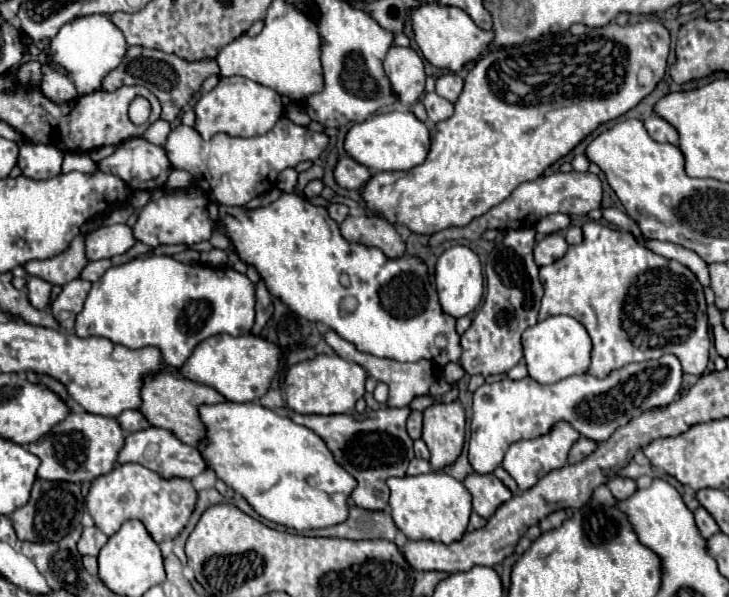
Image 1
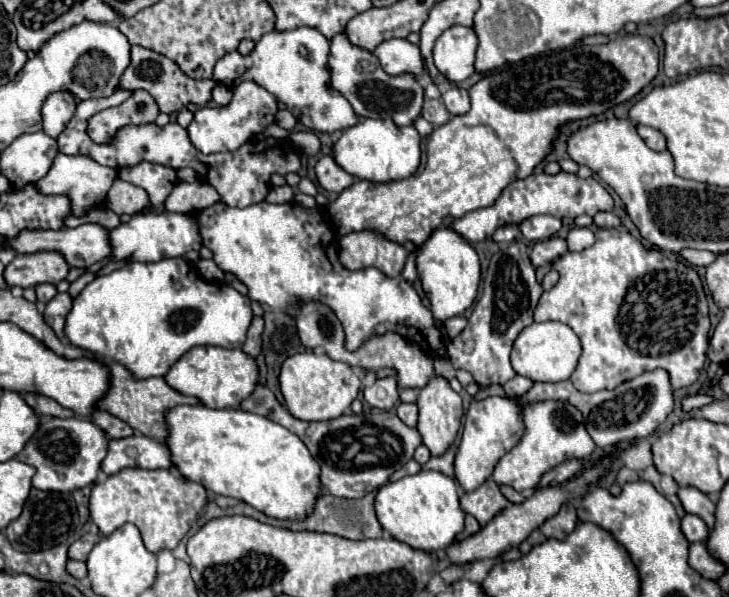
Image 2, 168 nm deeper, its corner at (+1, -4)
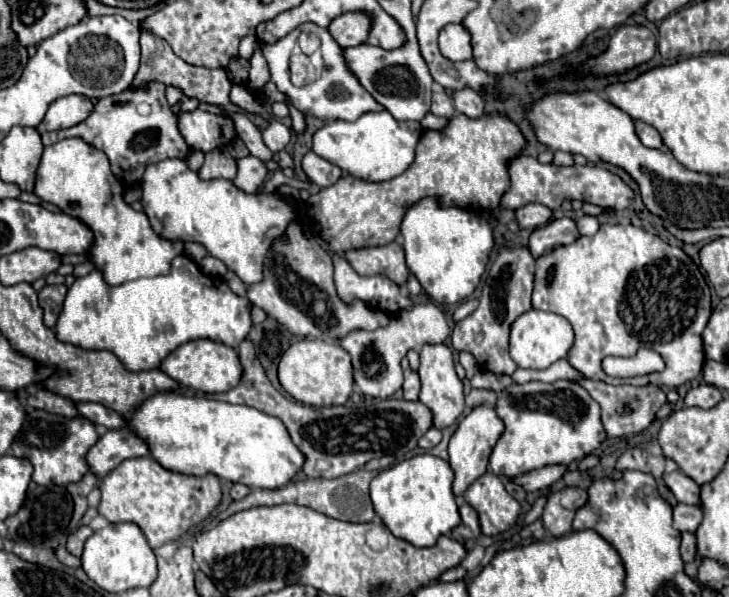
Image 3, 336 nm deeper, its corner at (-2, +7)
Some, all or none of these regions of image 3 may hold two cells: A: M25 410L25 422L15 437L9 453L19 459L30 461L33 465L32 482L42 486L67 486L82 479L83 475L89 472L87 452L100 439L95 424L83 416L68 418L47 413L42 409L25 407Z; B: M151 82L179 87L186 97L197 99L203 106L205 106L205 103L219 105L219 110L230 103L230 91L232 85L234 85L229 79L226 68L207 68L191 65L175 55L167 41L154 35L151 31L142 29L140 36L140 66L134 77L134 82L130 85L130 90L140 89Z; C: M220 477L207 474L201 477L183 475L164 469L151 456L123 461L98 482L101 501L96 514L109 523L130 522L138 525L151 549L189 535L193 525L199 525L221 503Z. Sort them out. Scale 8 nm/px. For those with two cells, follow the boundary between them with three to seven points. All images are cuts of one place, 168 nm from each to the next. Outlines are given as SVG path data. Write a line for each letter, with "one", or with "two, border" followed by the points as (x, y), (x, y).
A: one
B: one
C: one

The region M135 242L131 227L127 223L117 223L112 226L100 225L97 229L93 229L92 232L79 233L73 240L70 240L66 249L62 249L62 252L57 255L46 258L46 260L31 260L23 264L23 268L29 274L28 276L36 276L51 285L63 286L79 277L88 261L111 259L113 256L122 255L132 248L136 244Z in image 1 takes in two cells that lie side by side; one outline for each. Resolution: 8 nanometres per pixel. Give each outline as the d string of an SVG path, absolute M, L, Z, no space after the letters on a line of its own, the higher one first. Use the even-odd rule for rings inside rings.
M127 223L100 225L83 235L88 261L111 259L113 256L124 254L136 244L131 227Z
M79 233L62 252L46 260L26 262L23 268L28 276L36 276L51 285L63 286L79 277L87 263L84 235Z

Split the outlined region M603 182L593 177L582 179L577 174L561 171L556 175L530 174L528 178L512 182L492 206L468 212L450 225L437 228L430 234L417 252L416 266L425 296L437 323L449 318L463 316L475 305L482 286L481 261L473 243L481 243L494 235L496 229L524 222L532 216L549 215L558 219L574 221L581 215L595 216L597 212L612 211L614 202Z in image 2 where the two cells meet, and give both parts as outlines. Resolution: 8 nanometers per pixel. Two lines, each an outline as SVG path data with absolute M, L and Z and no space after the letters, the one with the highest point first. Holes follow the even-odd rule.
M561 171L556 175L532 173L528 178L516 180L507 186L492 206L468 212L466 216L454 220L445 227L454 230L464 240L473 244L486 241L502 226L519 225L532 216L549 215L564 221L568 221L566 218L574 221L581 215L593 217L597 212L612 211L615 206L606 188L603 182L593 177L582 179L577 174L569 172Z
M443 226L434 230L428 240L414 248L414 251L417 252L418 278L422 282L425 296L429 298L430 309L437 323L468 314L480 294L483 276L482 263L471 242Z

